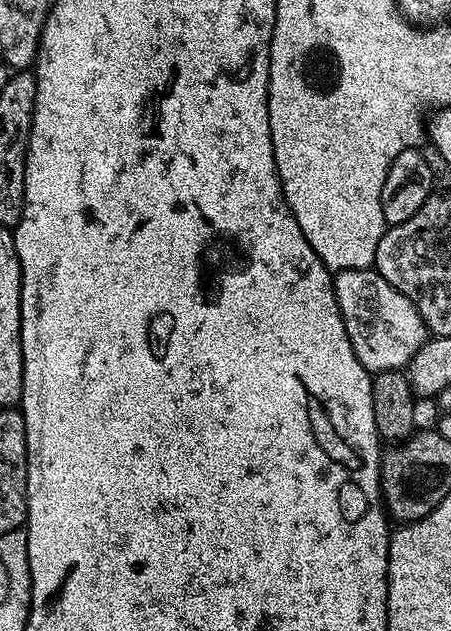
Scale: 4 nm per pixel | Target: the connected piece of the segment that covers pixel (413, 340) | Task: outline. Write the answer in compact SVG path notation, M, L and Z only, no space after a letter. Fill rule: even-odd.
M340 270L334 275L335 299L349 332L349 344L357 352L357 360L366 370L403 370L427 343L429 331L417 308L393 284L380 276L379 271Z

